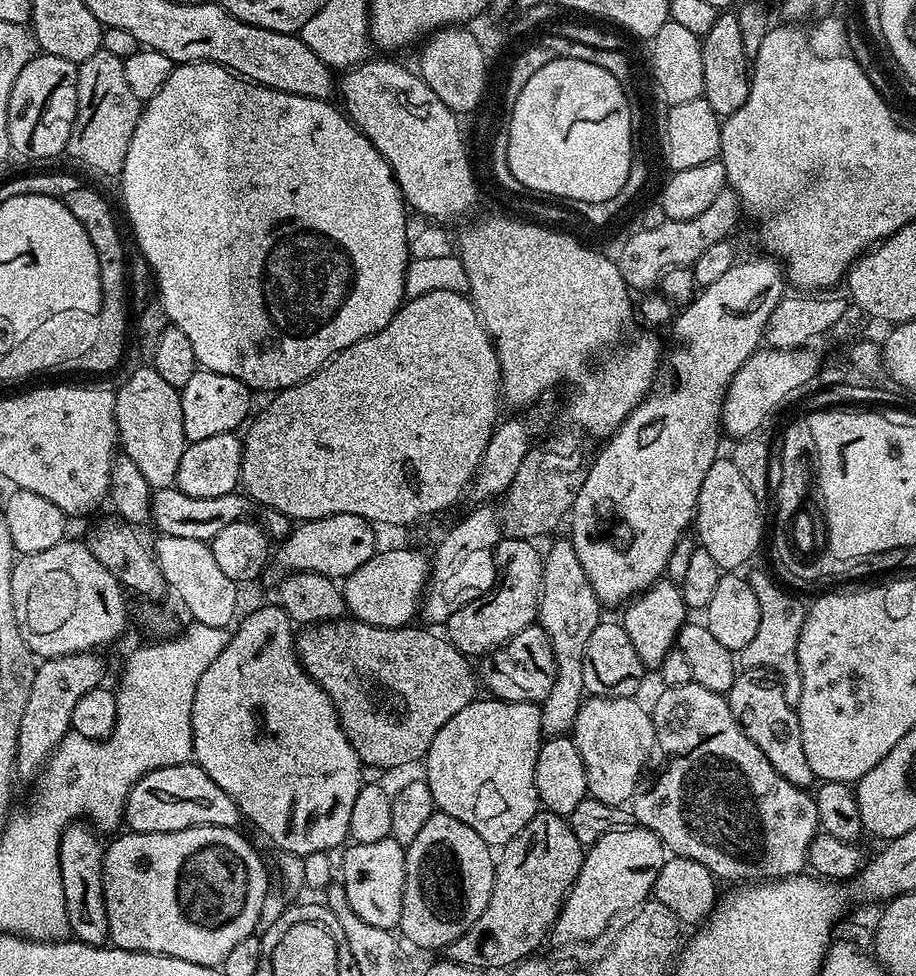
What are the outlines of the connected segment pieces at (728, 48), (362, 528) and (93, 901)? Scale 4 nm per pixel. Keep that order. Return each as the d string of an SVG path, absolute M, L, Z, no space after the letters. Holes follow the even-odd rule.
M721 11L710 29L710 34L702 37L702 82L703 100L708 103L710 110L714 110L714 114L721 118L739 110L750 94L750 58L746 54L746 46L742 46L742 30L738 27L735 11Z
M334 514L321 520L305 520L297 523L292 531L279 541L274 552L274 564L281 568L281 573L313 572L333 578L349 576L362 562L375 556L377 529L371 523L354 514Z
M73 822L60 835L62 894L66 898L68 931L83 944L109 943L106 898L104 897L104 850L97 829L84 822ZM97 836L97 837L96 837Z

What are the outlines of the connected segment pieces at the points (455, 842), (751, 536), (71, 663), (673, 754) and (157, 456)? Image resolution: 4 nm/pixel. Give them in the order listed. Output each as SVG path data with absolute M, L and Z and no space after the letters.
M437 810L432 813L430 822L422 826L418 838L407 845L404 861L406 878L399 935L409 945L447 949L478 922L490 902L496 877L493 849L481 836L474 834L466 822L458 822L458 818L450 818L450 814Z
M717 458L702 481L702 490L698 490L694 536L699 547L704 548L706 554L711 554L722 570L740 570L759 550L760 539L764 536L764 516L760 508L762 502L754 498L746 478L742 478L732 459Z
M95 651L75 652L69 656L50 656L37 663L30 702L26 702L26 714L22 714L22 726L18 730L16 766L21 773L24 771L35 777L43 769L52 751L71 729L74 705L78 698L105 683L104 660L100 656L103 655Z
M694 683L664 688L661 693L661 696L653 704L650 704L650 711L656 731L656 743L659 751L661 753L664 751L668 755L668 768L661 770L660 777L645 792L644 789L637 791L636 795L632 797L630 811L633 821L639 827L658 834L658 838L672 856L685 856L686 858L694 858L694 862L702 862L702 866L706 866L706 870L710 870L713 876L721 881L759 882L761 880L784 880L788 876L801 875L808 864L808 848L817 833L821 831L815 795L811 791L786 782L786 778L782 778L782 774L778 774L778 770L774 770L774 766L770 766L770 758L766 758L766 754L762 754L762 750L758 750L758 746L754 746L754 742L750 742L750 738L734 718L727 699L721 693L706 690L706 686Z
M144 366L144 368L134 369L125 378L124 385L115 389L115 394L116 435L123 455L128 456L130 462L134 462L134 466L138 466L142 478L146 478L146 482L154 490L173 487L176 483L178 466L182 462L182 454L189 445L186 434L182 430L182 402L179 391L174 386L170 386L170 382L165 382L152 367Z

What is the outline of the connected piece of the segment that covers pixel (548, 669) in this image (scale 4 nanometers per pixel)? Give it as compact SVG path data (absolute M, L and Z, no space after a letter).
M534 623L522 634L514 634L510 642L500 648L495 648L483 657L478 664L478 680L485 693L498 700L510 702L526 702L534 704L543 702L546 694L550 694L550 686L554 686L556 663L554 650L550 646L550 638L540 629L539 623Z

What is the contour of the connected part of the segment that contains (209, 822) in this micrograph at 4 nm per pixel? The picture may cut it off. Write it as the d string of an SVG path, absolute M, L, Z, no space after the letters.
M175 764L147 772L128 791L123 823L134 832L173 832L190 826L236 828L241 823L240 807L206 774L199 764Z

